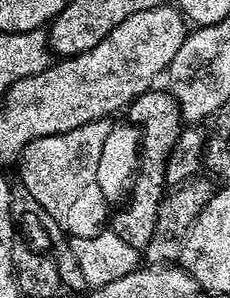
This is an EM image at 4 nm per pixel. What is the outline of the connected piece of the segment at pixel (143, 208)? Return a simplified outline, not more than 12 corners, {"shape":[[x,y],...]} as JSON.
{"shape":[[171,92],[126,109],[140,161],[110,230],[143,249],[166,195],[166,164],[182,127]]}

